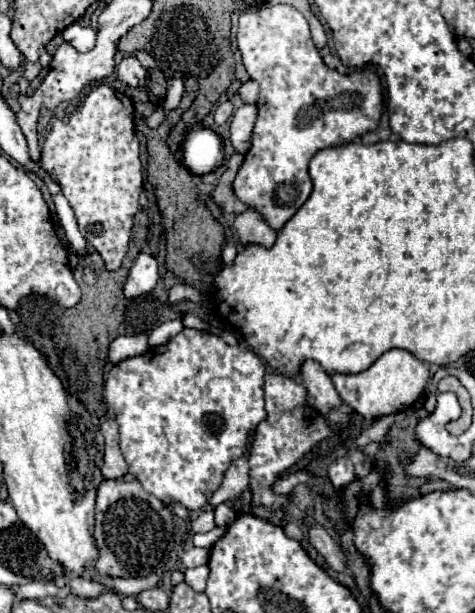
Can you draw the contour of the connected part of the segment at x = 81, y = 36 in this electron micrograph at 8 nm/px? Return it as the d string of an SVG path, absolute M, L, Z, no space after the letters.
M78 22L70 24L64 32L62 32L62 38L72 44L78 52L88 52L90 48L94 48L94 42L96 42L96 32L88 26L80 26Z

